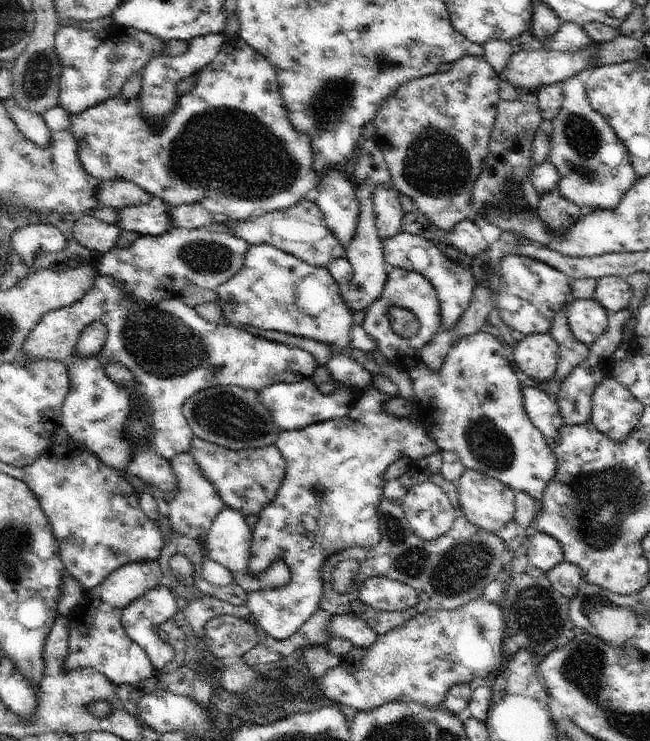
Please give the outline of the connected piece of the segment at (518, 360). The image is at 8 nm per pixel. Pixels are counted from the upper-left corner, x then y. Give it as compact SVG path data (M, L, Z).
M549 332L529 334L510 350L510 358L534 385L543 387L556 372L559 344Z

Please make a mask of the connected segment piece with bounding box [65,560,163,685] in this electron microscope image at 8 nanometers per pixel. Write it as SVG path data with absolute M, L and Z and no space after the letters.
M157 560L125 564L107 576L96 588L86 592L84 601L68 617L70 638L65 668L75 670L94 667L115 685L136 684L154 676L156 670L152 661L142 647L128 636L122 617L126 610L132 609L135 600L159 585L162 576Z

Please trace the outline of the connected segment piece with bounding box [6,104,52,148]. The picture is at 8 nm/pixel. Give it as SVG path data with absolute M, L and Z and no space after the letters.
M6 104L10 118L16 123L18 130L30 140L32 144L40 146L40 148L50 148L50 140L52 136L47 127L45 116L38 116L34 112L28 112L24 108L20 108L18 104Z

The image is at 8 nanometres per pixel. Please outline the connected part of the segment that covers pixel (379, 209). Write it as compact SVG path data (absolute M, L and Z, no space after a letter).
M378 186L374 190L374 198L372 200L375 225L381 241L392 238L392 236L402 232L400 226L402 226L402 218L404 218L405 212L400 205L399 194L398 190L386 188L386 186Z

